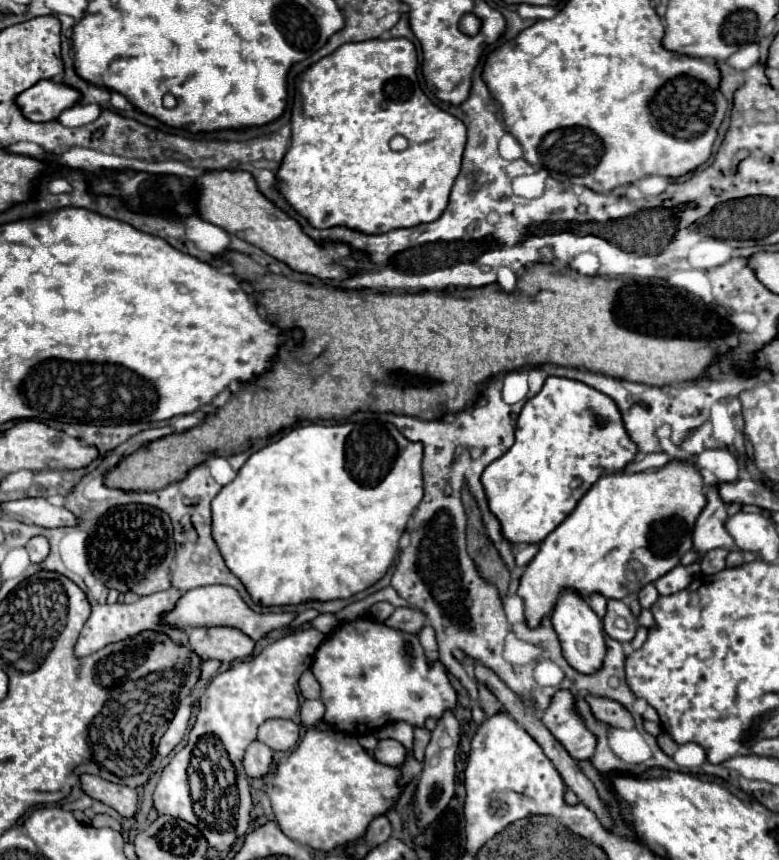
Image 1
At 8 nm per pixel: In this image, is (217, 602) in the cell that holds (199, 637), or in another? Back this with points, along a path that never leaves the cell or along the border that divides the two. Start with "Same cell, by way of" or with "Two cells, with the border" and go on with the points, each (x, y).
Two cells, with the border (189, 633), (189, 629), (194, 628), (235, 628), (240, 629), (240, 632), (243, 632), (255, 641)

